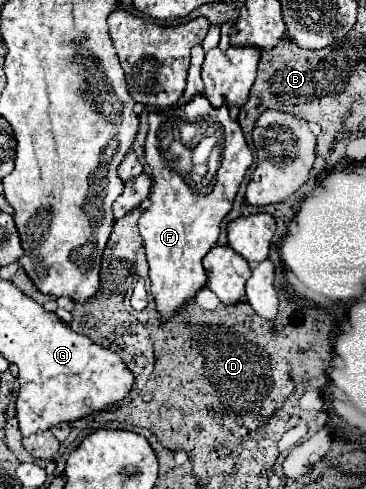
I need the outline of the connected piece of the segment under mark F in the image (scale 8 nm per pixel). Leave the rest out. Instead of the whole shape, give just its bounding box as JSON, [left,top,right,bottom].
[139,109,253,321]

